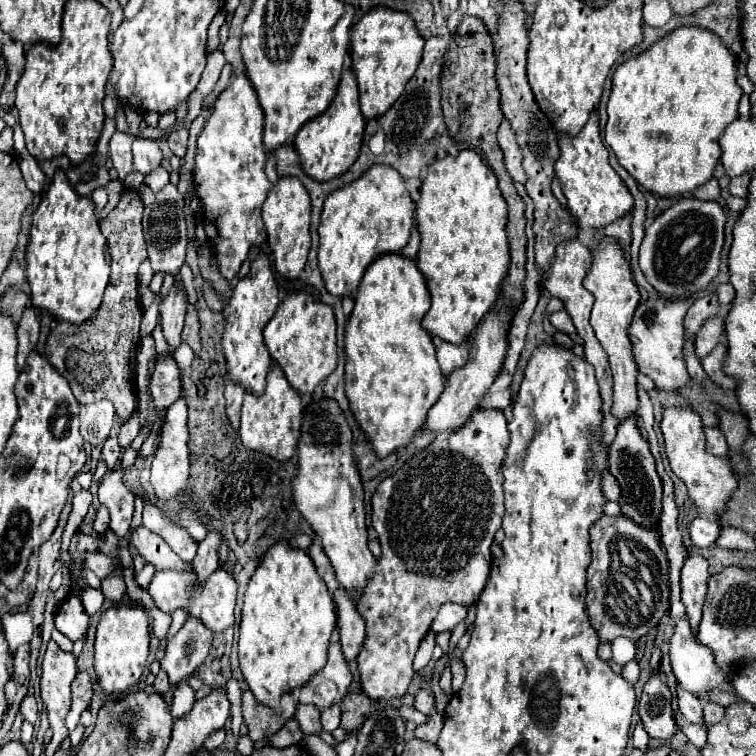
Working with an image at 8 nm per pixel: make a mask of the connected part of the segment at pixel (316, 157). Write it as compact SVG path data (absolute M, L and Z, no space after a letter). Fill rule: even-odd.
M344 71L342 81L338 85L338 93L336 93L334 101L330 103L328 111L318 115L316 119L308 121L298 131L298 135L294 139L294 149L298 153L298 159L300 159L304 173L308 177L312 177L314 181L330 181L330 179L346 173L360 153L362 139L364 139L364 127L366 127L366 121L360 113L354 73Z

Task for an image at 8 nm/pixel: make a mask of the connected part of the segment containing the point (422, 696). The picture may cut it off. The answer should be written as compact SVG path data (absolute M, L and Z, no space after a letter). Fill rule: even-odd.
M428 687L420 689L420 691L416 693L416 697L414 697L414 707L416 707L418 711L422 711L424 715L436 713L436 707L434 707L434 693L432 693Z

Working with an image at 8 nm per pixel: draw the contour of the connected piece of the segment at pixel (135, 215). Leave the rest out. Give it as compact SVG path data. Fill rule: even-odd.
M126 189L120 203L100 221L100 231L106 237L112 259L112 273L104 293L104 301L94 319L74 325L60 321L46 341L46 359L68 381L74 397L86 405L94 399L110 399L120 419L134 413L134 379L136 379L136 351L140 343L142 305L138 295L138 267L148 257L142 235L144 205L134 189Z

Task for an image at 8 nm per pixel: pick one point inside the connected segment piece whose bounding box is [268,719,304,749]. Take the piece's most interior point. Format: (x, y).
(291, 734)

